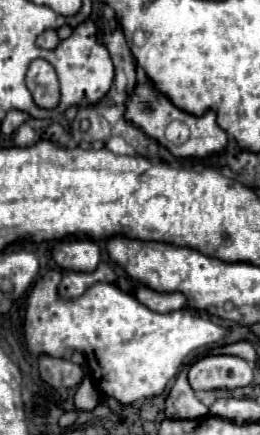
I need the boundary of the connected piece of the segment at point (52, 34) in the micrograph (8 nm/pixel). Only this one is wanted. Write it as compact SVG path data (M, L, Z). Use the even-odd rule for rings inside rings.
M47 29L45 33L41 33L37 37L37 47L41 47L41 49L55 49L57 43L59 43L57 31L53 31L53 29Z

